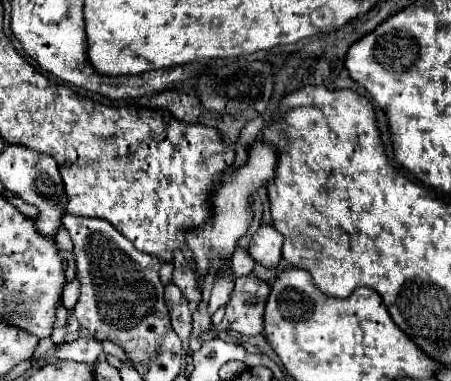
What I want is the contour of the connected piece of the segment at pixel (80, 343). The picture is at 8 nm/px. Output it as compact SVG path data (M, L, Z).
M78 338L74 342L64 342L62 346L58 346L54 350L56 358L76 360L76 362L88 362L88 364L98 362L102 354L104 354L102 342L96 340L96 338Z

